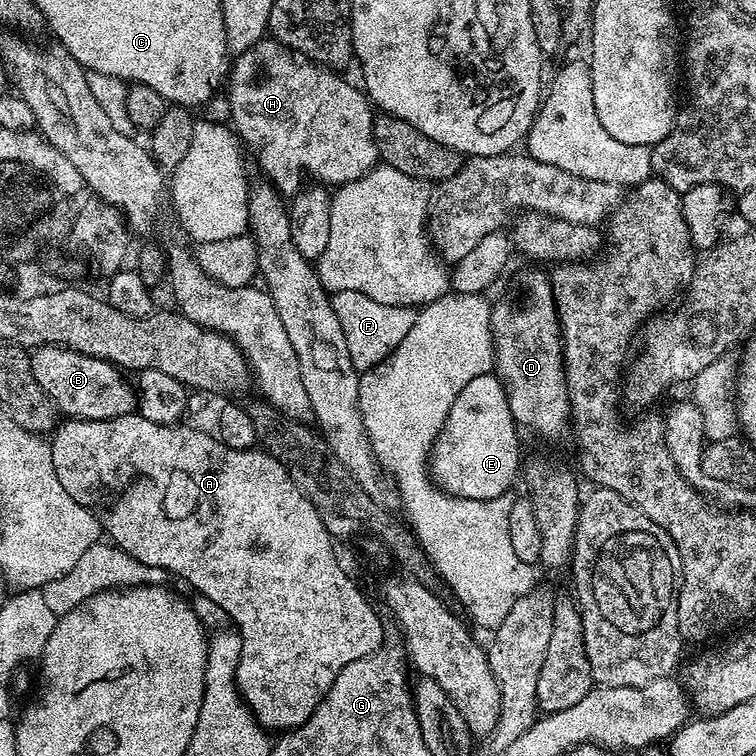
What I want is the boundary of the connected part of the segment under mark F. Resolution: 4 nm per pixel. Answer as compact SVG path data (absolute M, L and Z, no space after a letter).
M342 290L335 293L332 296L332 306L346 334L346 348L350 350L350 362L354 362L359 373L370 371L372 367L382 363L406 338L417 316L416 308L386 306L382 302L374 302L374 298L366 298L366 294L358 290Z

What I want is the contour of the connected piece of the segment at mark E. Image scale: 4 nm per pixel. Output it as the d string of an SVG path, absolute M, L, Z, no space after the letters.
M487 374L471 379L470 382L466 383L466 386L462 387L462 392L458 394L454 399L453 408L449 416L445 420L445 424L441 428L441 432L437 434L436 441L432 444L430 469L431 477L436 483L436 487L443 490L443 492L449 492L452 496L458 498L466 498L467 500L478 500L481 502L496 502L501 499L500 496L512 483L516 480L516 471L521 471L522 460L520 464L520 439L522 439L521 433L518 431L516 426L516 420L512 417L512 411L508 405L508 395L504 389L504 385L499 376L495 374Z

